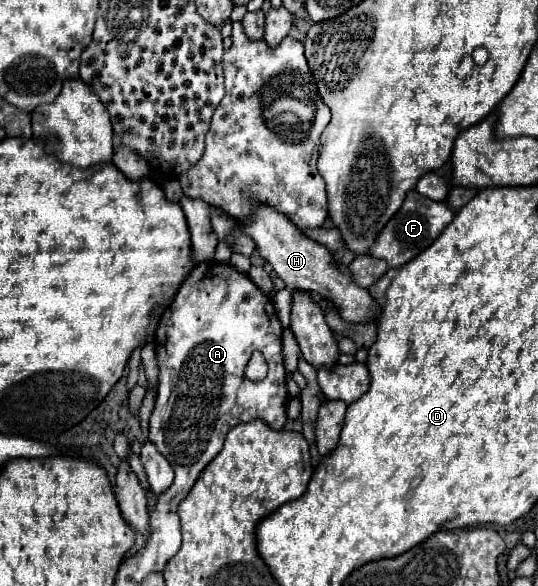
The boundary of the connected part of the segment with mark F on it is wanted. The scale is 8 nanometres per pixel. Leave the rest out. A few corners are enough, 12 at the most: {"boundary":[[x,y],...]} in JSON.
{"boundary":[[417,191],[381,231],[371,255],[401,267],[451,223],[449,205]]}

